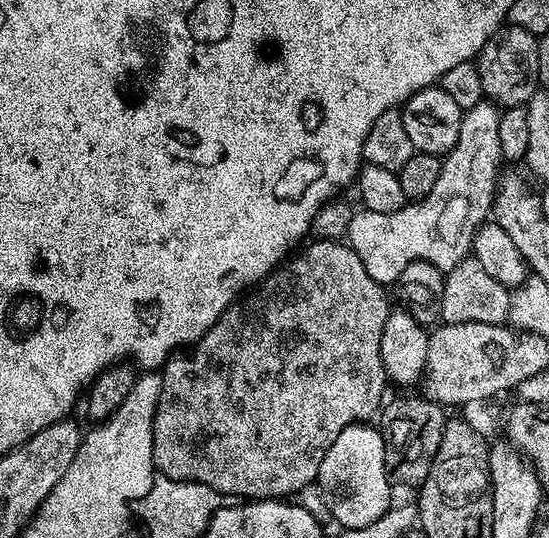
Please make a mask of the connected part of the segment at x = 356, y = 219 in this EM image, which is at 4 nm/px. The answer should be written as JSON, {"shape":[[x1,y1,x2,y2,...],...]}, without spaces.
{"shape":[[483,102,463,111,460,138,456,138,456,146,452,146,452,150,446,153,442,160,440,178,436,178,436,186,432,186,432,190,423,200,408,202,395,213,359,210,360,212,355,211,351,215,345,239,350,249,360,258,360,262,364,262,364,270,368,270,368,274,372,274,378,284,393,285,400,278,404,266,408,266,408,262,427,260,432,262,432,266,449,270,471,255,478,228,485,224,494,207,494,189,498,187,500,169,504,164,500,150,498,113,499,109,490,102]]}

